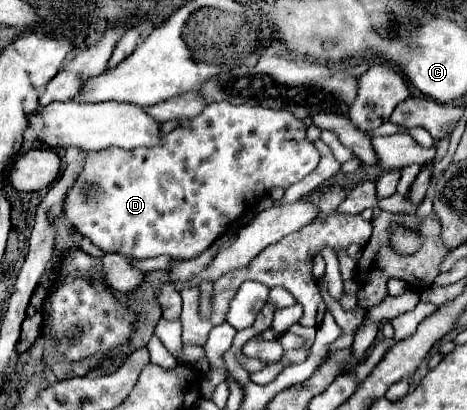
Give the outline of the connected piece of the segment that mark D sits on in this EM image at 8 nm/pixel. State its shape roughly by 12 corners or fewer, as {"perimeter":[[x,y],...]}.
{"perimeter":[[208,104],[88,156],[64,216],[104,252],[200,256],[316,170],[288,110]]}

